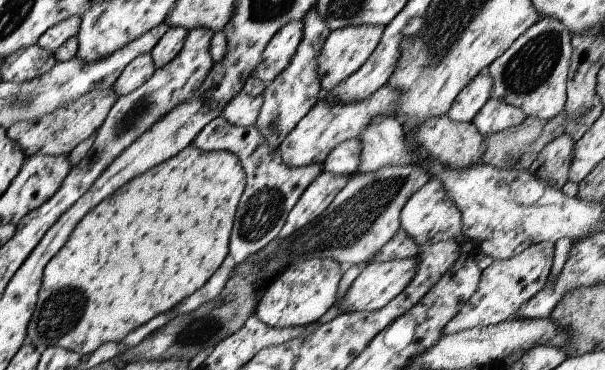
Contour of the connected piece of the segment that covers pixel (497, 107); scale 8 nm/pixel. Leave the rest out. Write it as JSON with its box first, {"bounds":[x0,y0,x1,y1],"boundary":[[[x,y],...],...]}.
{"bounds":[473,96,526,136],"boundary":[[[491,96],[473,118],[473,123],[484,136],[487,136],[514,128],[526,117],[522,108]]]}

